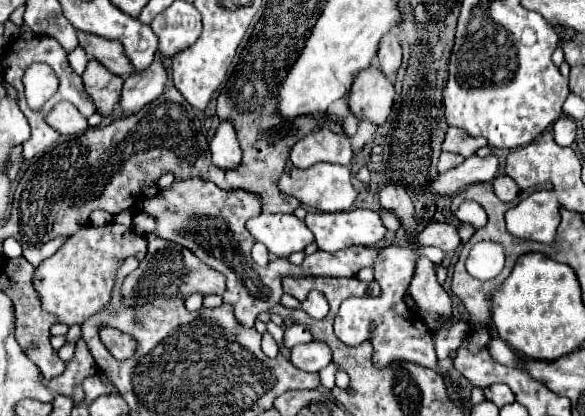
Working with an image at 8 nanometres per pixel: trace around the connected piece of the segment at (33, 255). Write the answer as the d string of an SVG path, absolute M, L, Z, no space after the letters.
M54 237L54 239L50 239L48 243L44 243L44 245L40 245L40 247L26 247L26 249L24 249L24 257L36 267L36 265L40 265L44 259L52 257L52 255L66 243L66 239L68 239L68 237Z

